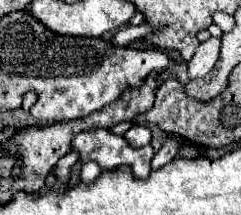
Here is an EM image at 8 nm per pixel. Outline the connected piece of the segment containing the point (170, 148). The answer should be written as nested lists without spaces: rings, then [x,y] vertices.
[[[169,138],[169,140],[161,146],[161,150],[153,156],[151,168],[153,168],[153,170],[159,170],[159,168],[165,166],[167,162],[171,162],[171,160],[177,156],[177,150],[179,150],[179,144],[177,144],[173,138]]]

